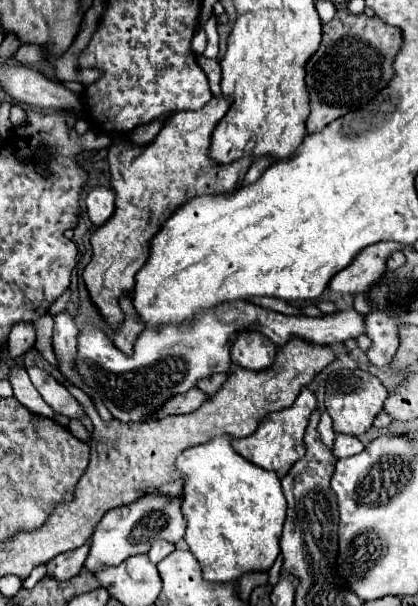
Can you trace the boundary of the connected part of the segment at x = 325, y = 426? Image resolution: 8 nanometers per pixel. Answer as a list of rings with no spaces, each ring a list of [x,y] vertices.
[[[323,414],[323,416],[321,416],[321,422],[319,422],[319,434],[321,434],[321,440],[325,442],[325,446],[333,448],[335,432],[333,432],[333,426],[331,426],[331,418],[329,418],[329,414]]]

